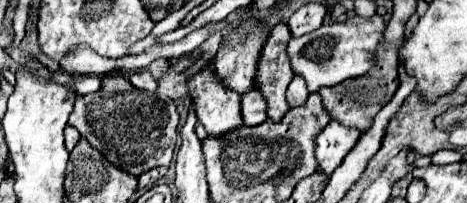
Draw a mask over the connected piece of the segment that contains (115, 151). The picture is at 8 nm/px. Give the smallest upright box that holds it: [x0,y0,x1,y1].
[68,76,180,176]

